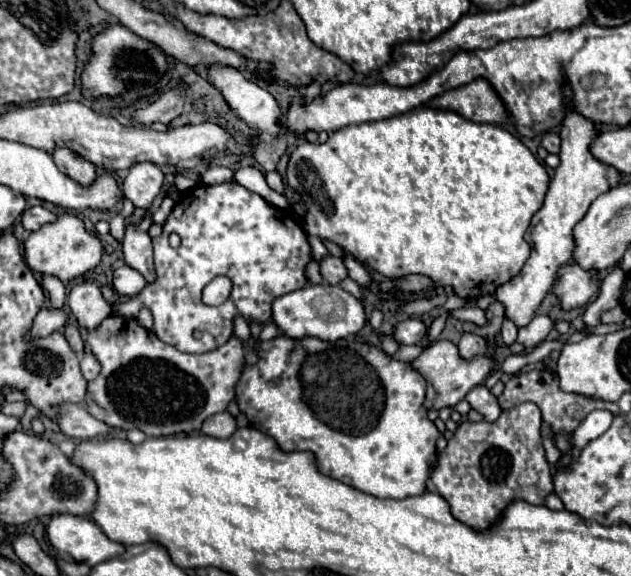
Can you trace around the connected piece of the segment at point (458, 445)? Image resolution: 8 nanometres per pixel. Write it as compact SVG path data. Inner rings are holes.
M523 403L507 409L493 423L463 421L447 449L439 453L431 481L441 497L449 501L453 517L465 521L475 531L491 529L513 501L545 503L547 495L553 493L553 477L543 451L537 405Z

